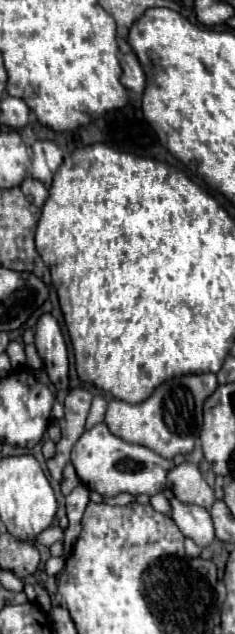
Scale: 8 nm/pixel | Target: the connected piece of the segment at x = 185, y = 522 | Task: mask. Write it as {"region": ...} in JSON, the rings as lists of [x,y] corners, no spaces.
{"region":[[[172,499],[170,503],[172,503],[172,519],[186,537],[194,539],[198,547],[208,547],[216,539],[208,509],[198,505],[188,505],[178,499]]]}

